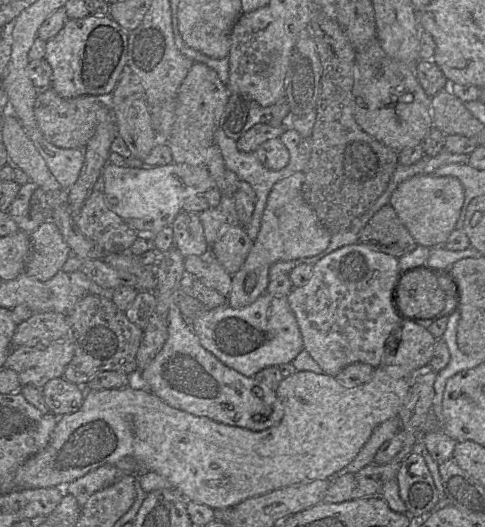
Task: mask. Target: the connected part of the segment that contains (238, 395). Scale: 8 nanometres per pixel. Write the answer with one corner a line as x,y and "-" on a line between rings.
175,303
169,310
168,337
160,352
139,373
139,381
171,407
227,425
263,431
277,425
284,416
276,391
226,366
203,348

